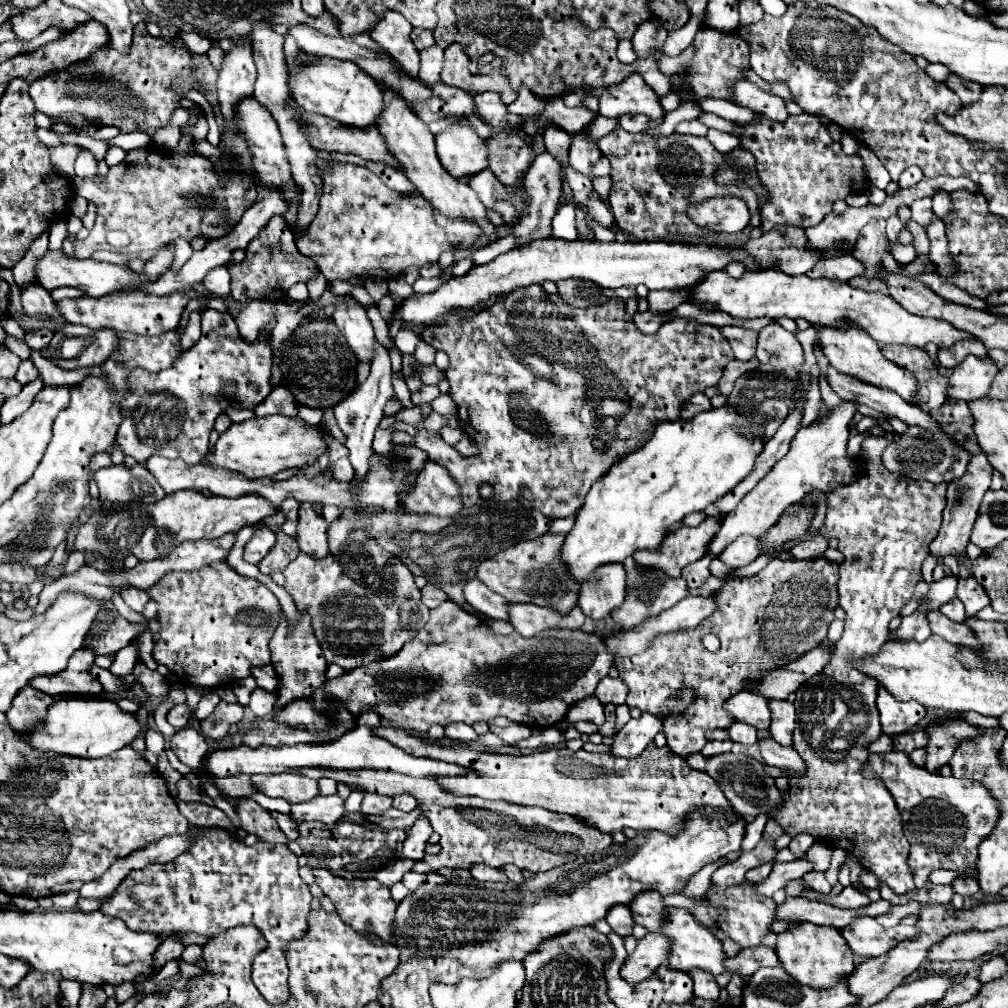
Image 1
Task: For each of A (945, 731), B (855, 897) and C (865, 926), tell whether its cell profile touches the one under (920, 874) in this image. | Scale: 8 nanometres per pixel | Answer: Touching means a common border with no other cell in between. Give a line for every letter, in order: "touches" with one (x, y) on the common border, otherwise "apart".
A: touches (930, 771)
B: apart
C: apart

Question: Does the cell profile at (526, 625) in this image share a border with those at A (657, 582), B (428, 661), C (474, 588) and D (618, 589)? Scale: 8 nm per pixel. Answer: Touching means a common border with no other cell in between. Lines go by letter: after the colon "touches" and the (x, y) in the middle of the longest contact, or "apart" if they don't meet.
A: apart
B: touches (546, 631)
C: touches (508, 611)
D: touches (582, 611)

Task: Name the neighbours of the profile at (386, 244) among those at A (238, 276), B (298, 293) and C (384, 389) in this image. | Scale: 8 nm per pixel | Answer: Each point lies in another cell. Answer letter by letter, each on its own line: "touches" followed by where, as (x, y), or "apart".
A: touches (305, 255)
B: apart
C: apart

